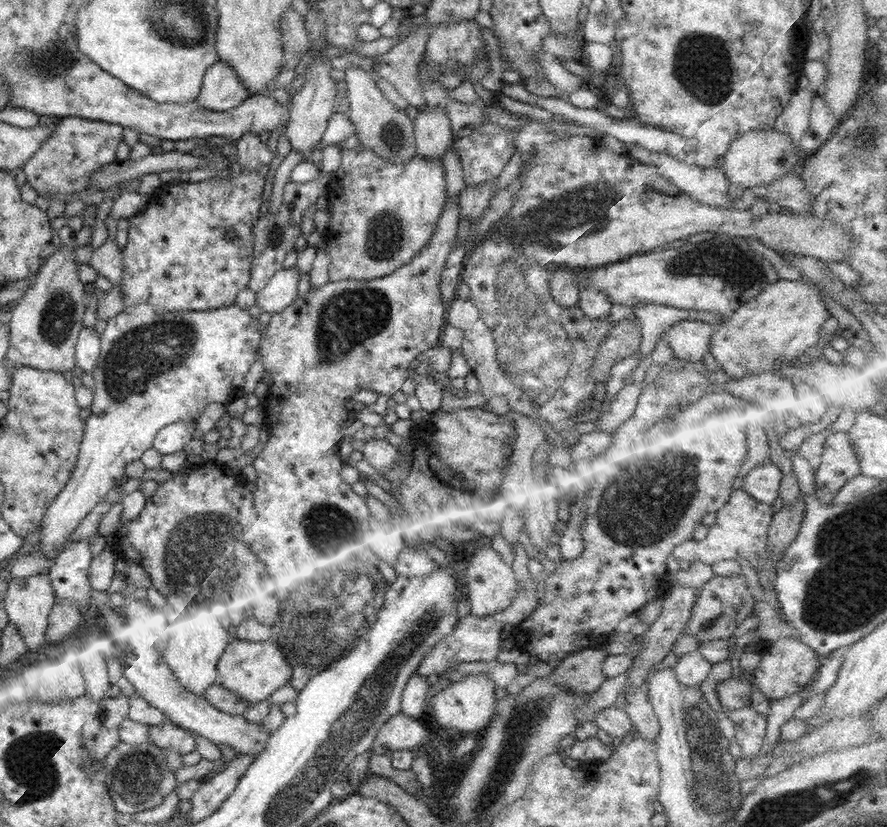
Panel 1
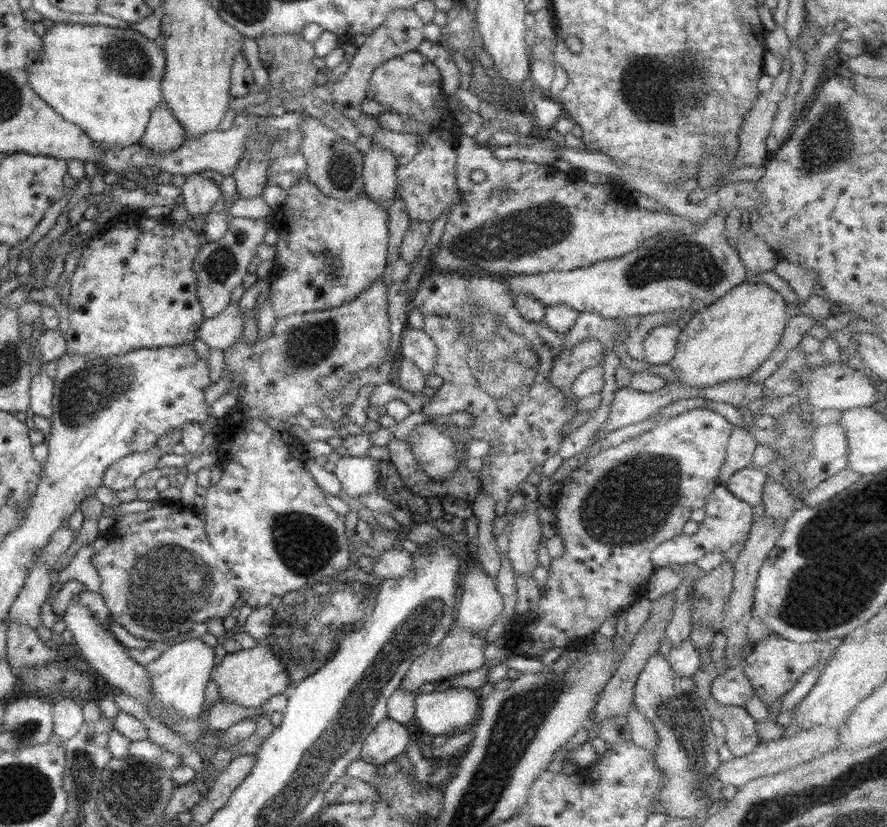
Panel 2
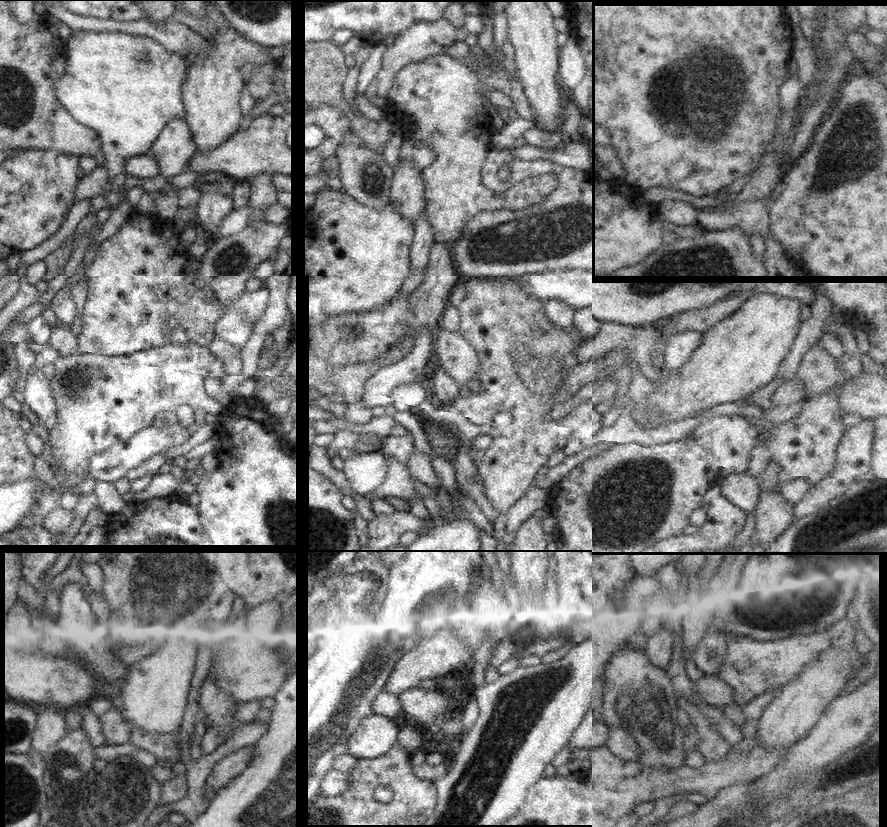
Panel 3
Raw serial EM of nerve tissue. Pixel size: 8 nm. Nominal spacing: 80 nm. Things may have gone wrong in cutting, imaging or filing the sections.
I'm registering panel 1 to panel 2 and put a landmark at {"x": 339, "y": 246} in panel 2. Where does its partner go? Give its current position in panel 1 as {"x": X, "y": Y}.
{"x": 391, "y": 216}

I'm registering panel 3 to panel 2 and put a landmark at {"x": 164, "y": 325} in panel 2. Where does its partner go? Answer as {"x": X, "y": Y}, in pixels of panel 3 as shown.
{"x": 183, "y": 319}

